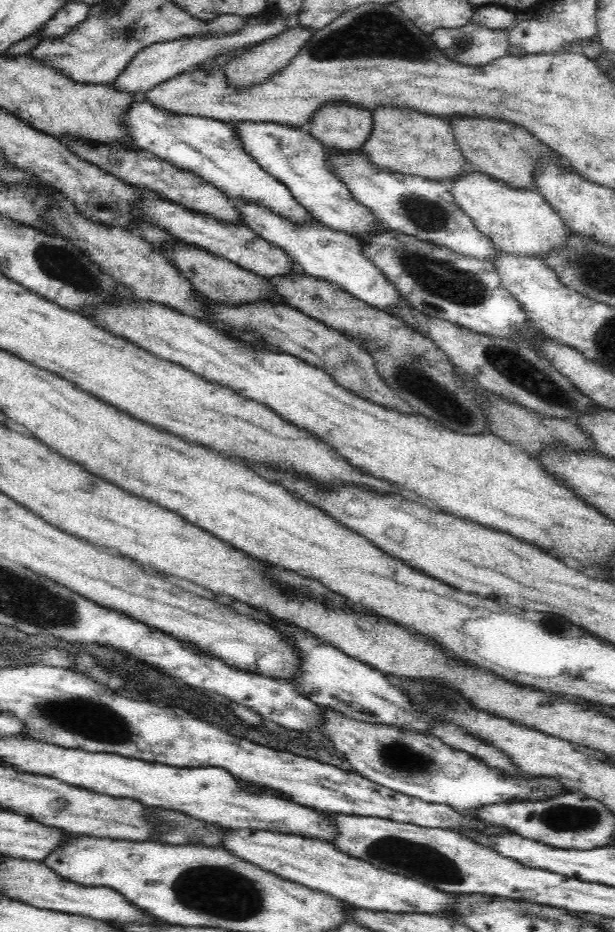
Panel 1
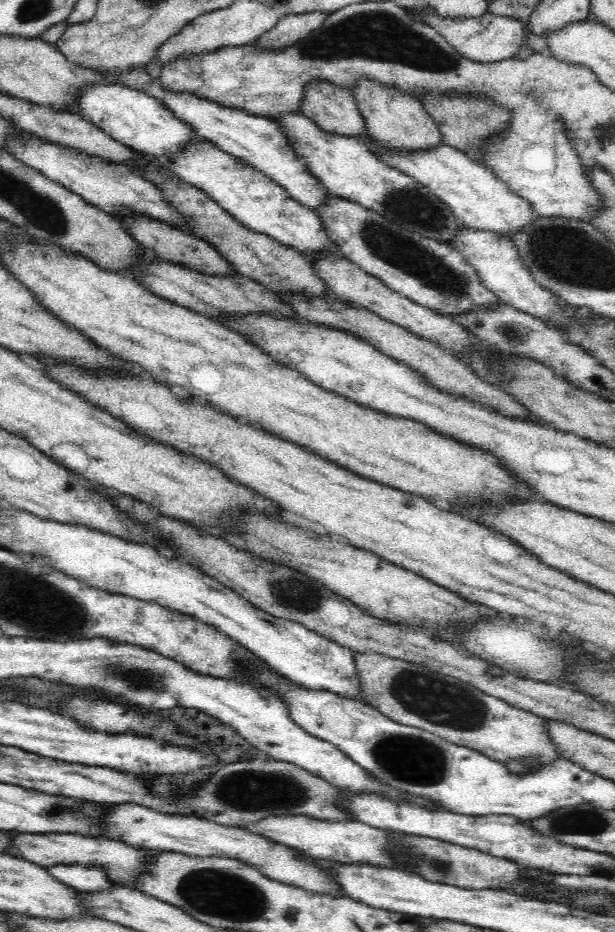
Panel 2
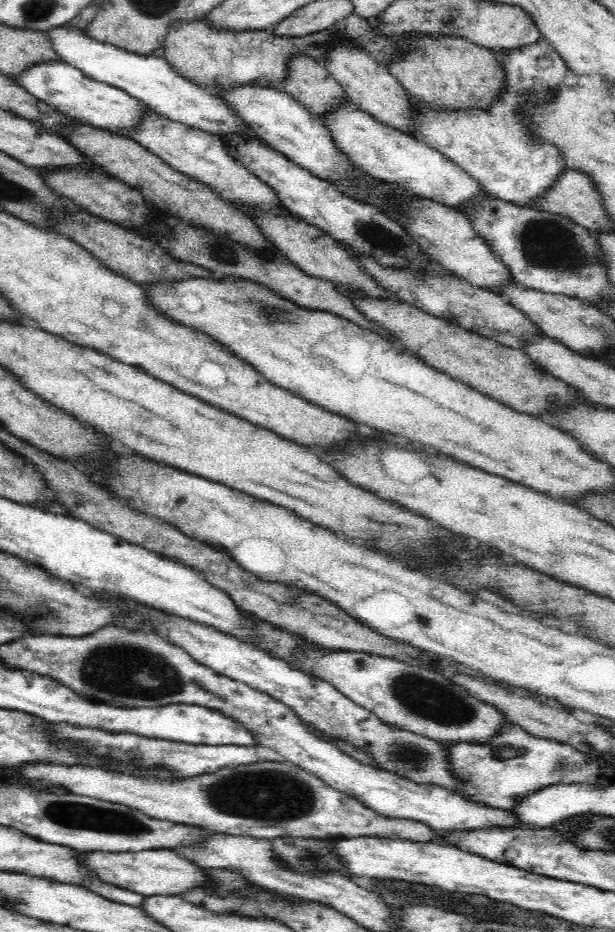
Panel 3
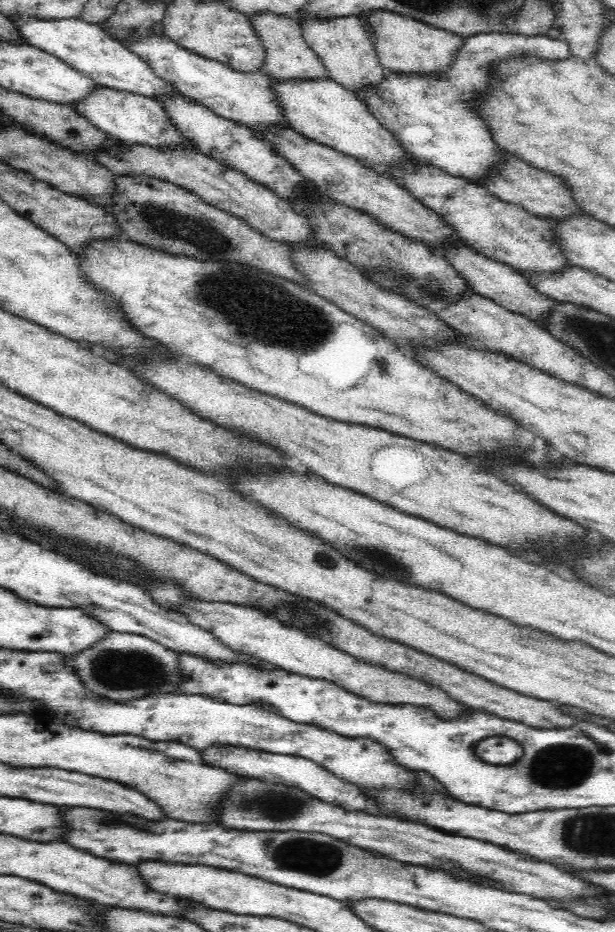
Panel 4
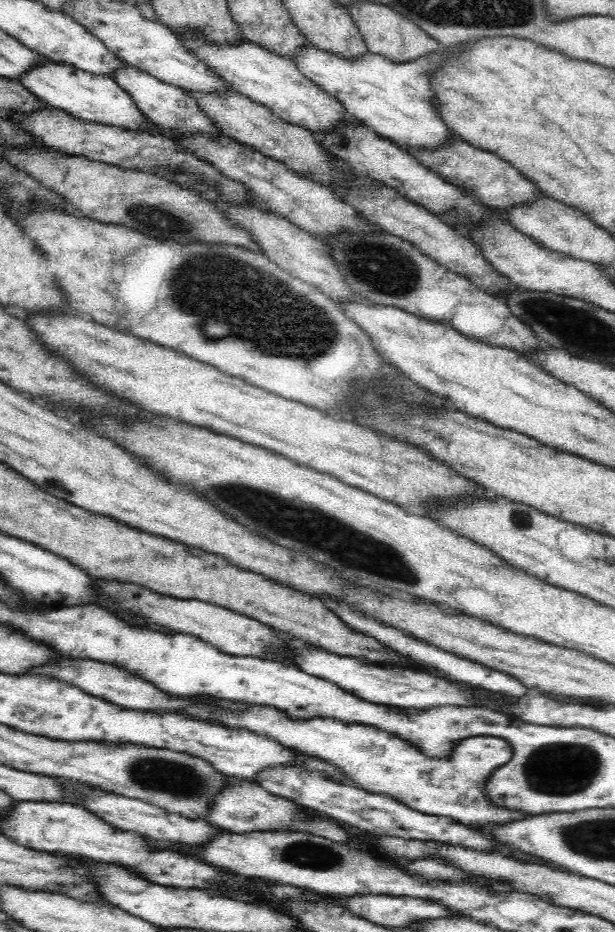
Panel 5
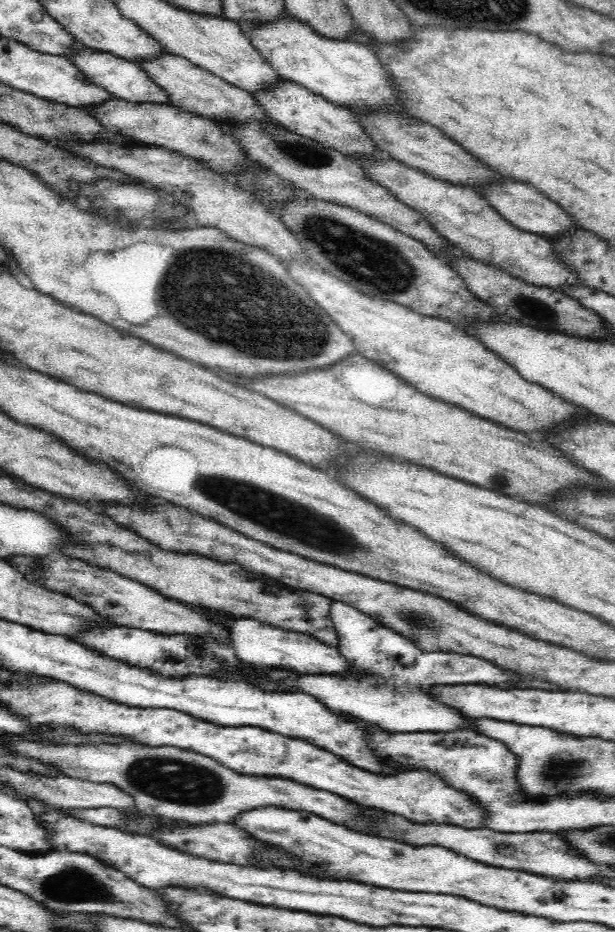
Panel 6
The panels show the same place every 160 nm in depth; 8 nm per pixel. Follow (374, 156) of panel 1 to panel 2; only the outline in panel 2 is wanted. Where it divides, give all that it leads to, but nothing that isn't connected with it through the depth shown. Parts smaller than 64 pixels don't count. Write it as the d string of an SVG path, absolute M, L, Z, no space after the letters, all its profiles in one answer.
M369 78L356 80L351 94L364 118L366 132L378 147L388 151L420 151L434 149L441 144L441 134L418 98Z

